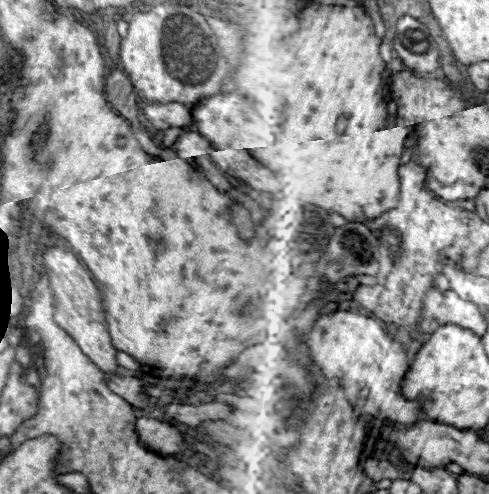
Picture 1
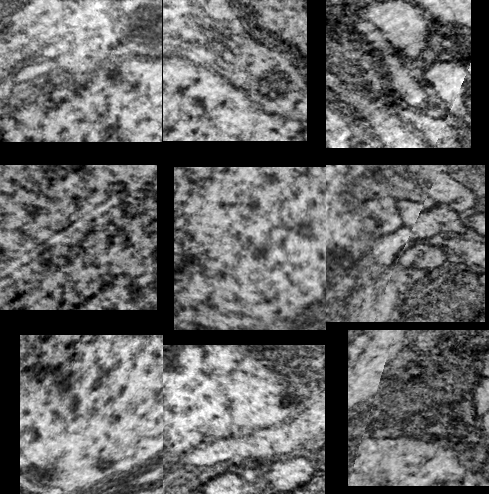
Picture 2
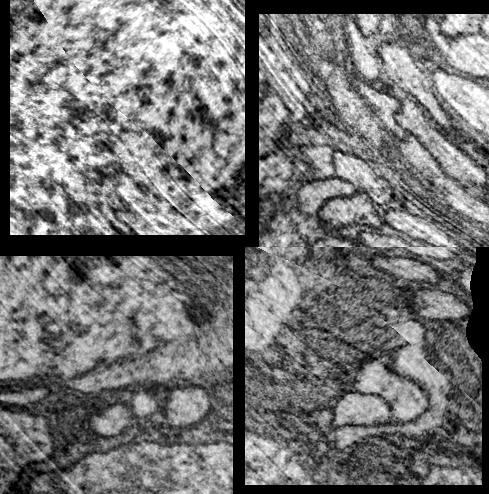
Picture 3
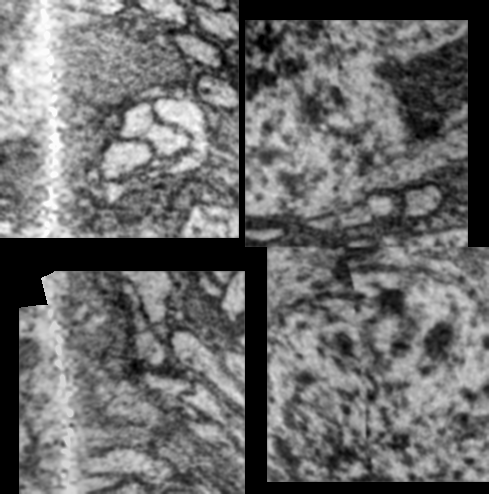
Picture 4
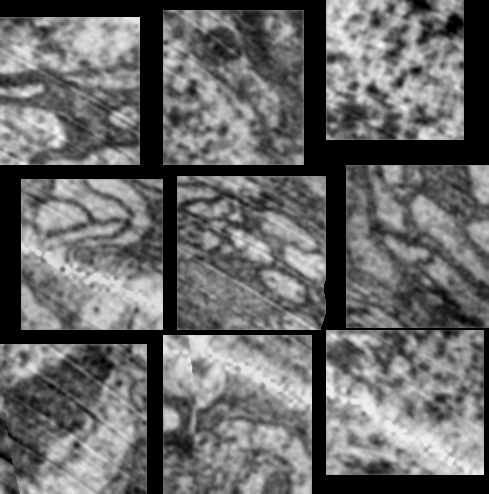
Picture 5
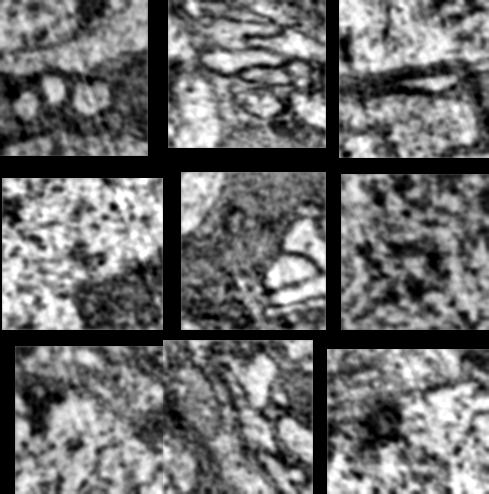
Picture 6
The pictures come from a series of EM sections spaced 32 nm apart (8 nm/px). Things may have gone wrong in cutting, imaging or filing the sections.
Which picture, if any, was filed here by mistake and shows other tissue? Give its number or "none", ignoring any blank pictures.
1

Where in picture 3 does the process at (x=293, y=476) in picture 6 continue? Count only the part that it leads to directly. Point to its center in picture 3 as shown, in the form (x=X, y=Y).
(x=384, y=105)

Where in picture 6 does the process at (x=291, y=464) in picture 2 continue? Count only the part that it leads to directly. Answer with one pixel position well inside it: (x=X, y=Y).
(x=89, y=99)

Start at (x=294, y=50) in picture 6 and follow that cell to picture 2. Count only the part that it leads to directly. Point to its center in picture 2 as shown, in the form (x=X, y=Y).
(x=443, y=190)

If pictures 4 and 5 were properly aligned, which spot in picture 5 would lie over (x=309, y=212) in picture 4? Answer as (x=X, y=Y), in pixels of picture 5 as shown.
(x=68, y=65)

